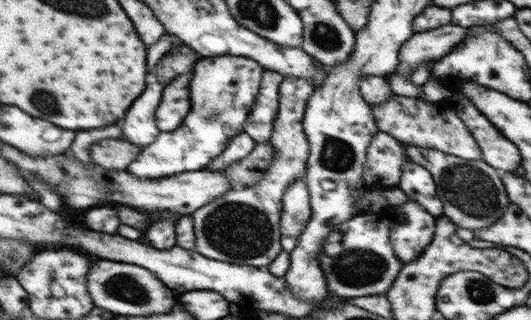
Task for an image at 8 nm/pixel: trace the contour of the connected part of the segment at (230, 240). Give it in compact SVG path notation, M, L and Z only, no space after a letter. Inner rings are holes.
M287 77L279 86L279 110L273 122L270 144L275 153L263 177L251 187L236 188L207 202L193 214L197 246L195 250L211 260L265 268L281 254L281 213L283 195L291 182L305 177L309 156L308 138L302 120L315 85L304 79Z

